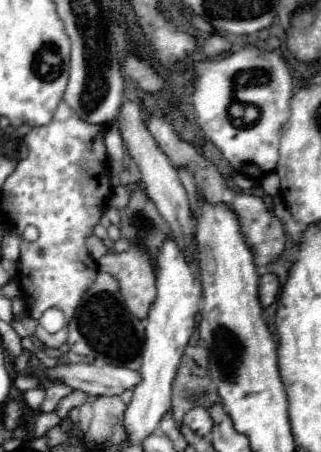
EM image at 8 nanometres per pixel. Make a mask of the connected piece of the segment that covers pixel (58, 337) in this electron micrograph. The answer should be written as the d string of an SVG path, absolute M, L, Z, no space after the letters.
M38 327L36 337L38 337L44 345L48 345L48 347L60 347L60 345L64 345L64 343L66 343L66 331L48 333L48 331L44 331L42 327Z

